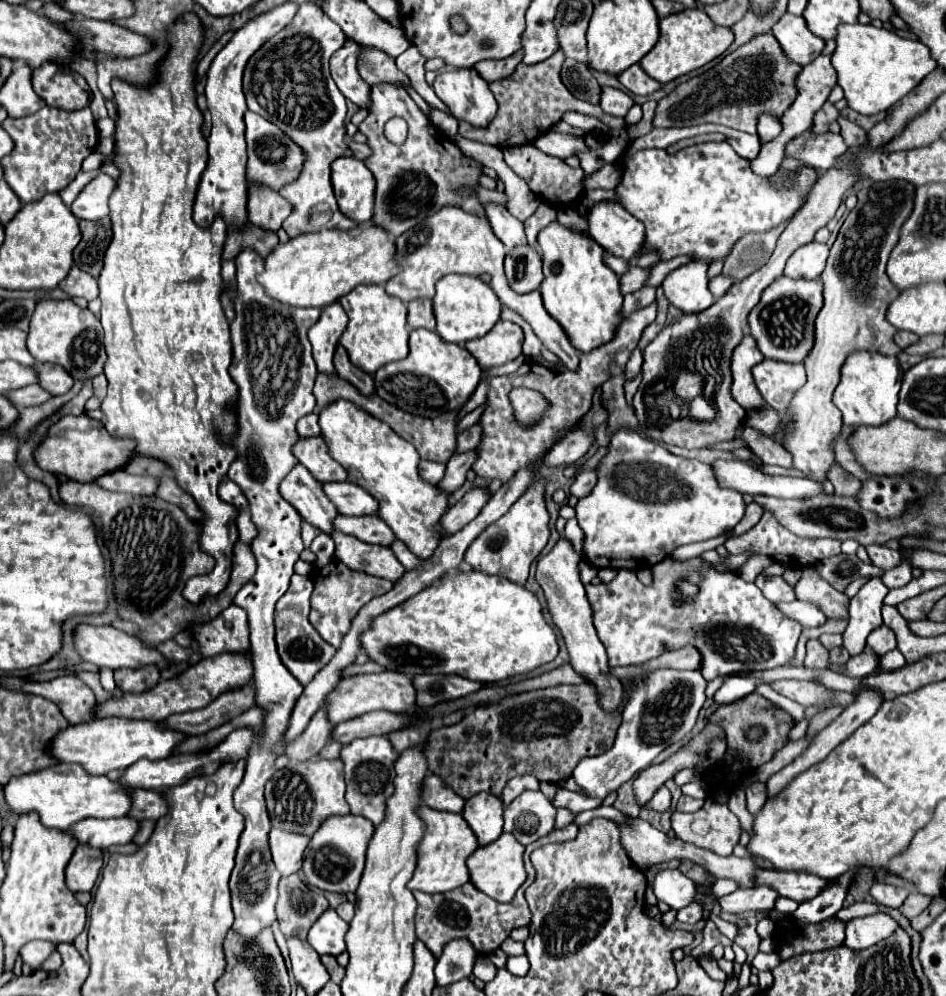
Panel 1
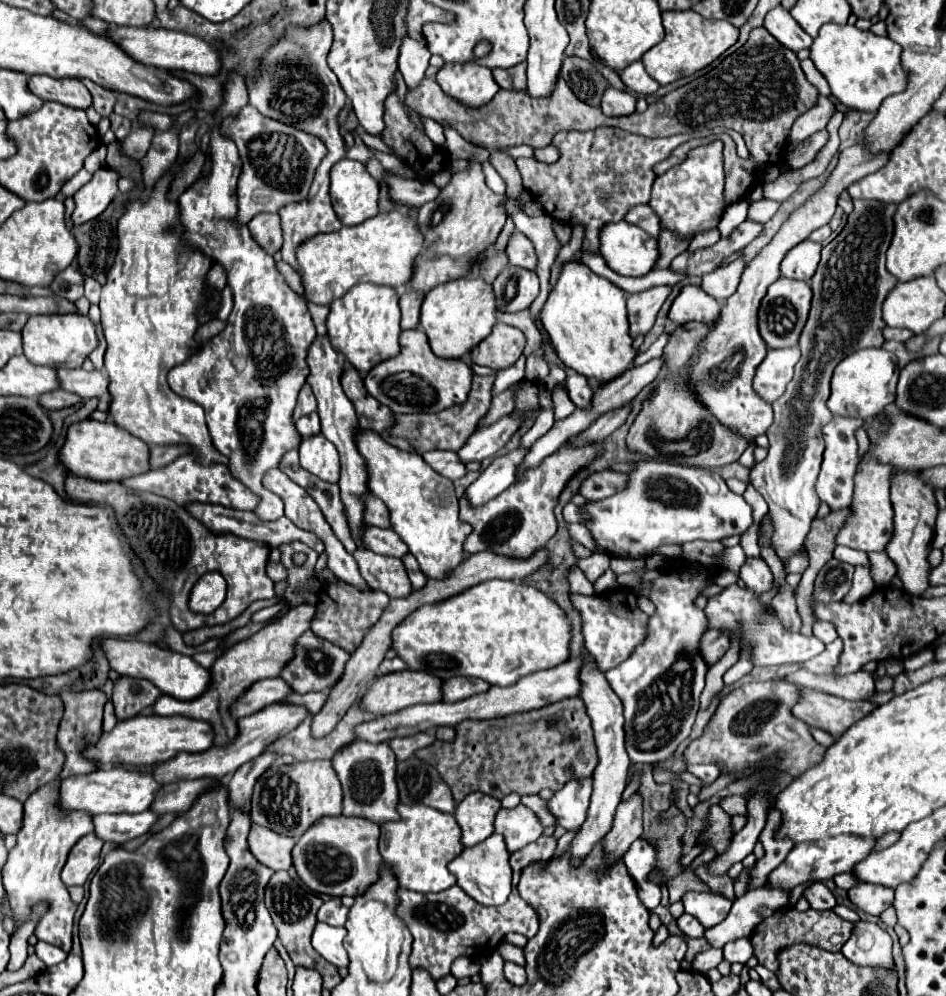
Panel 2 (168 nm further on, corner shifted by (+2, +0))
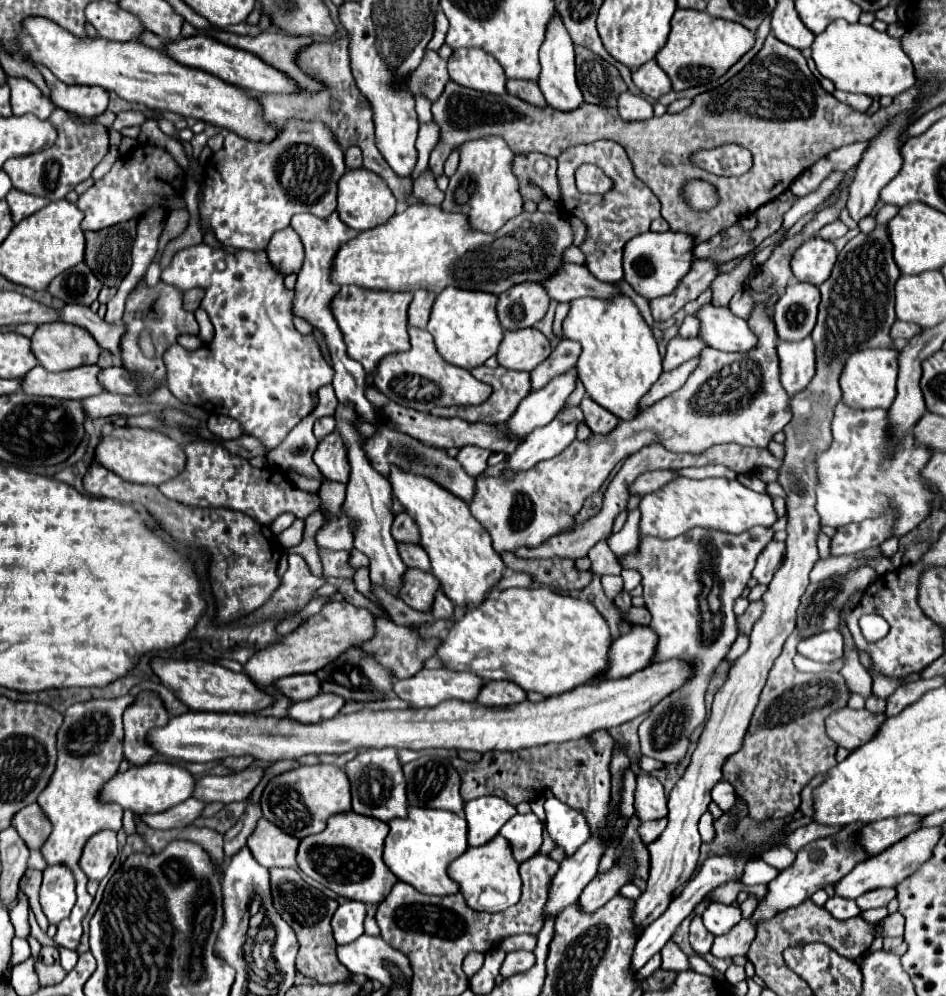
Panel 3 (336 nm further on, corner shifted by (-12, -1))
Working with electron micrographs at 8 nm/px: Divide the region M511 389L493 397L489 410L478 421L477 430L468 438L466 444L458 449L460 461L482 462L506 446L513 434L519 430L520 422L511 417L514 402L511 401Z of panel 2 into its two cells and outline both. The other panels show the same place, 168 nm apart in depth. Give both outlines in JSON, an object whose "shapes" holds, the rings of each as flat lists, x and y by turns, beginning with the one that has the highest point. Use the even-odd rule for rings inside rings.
{"shapes":[[[508,387,507,390,493,397,489,410,478,421,477,429,495,424,500,418,511,415,515,406,514,402,511,401,511,389,512,387]],[[509,415,500,418,495,424,475,430,466,444,457,451,460,461,466,465,493,456,506,446,519,427,520,422]]]}

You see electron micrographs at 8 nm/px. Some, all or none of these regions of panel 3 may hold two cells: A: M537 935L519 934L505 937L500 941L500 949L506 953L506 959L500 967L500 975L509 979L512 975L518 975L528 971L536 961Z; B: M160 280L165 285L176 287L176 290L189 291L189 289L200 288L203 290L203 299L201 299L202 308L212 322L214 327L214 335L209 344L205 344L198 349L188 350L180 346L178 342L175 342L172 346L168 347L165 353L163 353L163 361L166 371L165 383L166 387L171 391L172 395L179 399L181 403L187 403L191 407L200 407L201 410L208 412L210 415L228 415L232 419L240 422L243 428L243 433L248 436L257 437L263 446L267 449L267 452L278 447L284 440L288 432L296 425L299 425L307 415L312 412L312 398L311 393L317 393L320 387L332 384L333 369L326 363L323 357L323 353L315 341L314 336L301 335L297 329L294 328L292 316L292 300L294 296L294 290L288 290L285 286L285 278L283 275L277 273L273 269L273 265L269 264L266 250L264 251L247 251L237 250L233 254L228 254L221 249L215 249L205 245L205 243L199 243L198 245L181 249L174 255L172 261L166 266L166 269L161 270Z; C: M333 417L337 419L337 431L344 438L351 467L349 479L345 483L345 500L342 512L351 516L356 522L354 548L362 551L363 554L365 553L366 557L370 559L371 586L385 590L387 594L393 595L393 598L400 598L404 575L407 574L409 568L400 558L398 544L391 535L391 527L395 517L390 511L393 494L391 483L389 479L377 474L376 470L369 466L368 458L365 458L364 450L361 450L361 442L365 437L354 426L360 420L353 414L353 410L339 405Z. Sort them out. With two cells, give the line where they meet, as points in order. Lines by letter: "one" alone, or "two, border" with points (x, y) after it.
A: two, border (534, 952), (518, 949), (506, 953)
B: one
C: one

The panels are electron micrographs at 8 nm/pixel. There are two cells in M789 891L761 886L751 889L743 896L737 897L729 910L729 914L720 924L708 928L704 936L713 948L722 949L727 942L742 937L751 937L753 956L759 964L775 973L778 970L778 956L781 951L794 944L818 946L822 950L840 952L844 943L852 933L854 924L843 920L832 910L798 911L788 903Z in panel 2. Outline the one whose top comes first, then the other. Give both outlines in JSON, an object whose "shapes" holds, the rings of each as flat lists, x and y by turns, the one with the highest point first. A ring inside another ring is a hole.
{"shapes":[[[761,886,737,897,729,914,720,924,708,928,704,936,713,948,722,949,727,942,751,937,755,926,771,914,789,905,789,891]],[[787,905,764,919,760,925,755,926,751,934,753,956,758,958,759,964,771,973,775,973,779,967,779,953,787,947,794,944,808,944,818,946,822,950,840,952,852,933,853,927,853,922,843,920,832,910,814,910,811,907,809,910,798,911,795,906]]]}

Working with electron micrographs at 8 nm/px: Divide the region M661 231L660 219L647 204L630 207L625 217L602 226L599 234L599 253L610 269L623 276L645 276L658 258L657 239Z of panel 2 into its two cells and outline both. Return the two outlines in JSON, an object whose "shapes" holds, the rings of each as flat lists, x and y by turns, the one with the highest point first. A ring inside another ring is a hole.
{"shapes":[[[647,204,630,207,623,219,626,220,626,222,642,228,644,232,658,239,661,231,660,219,658,219,656,213,654,213]],[[622,219,602,226,599,253,618,275,645,276,658,258,658,243,642,228]]]}

